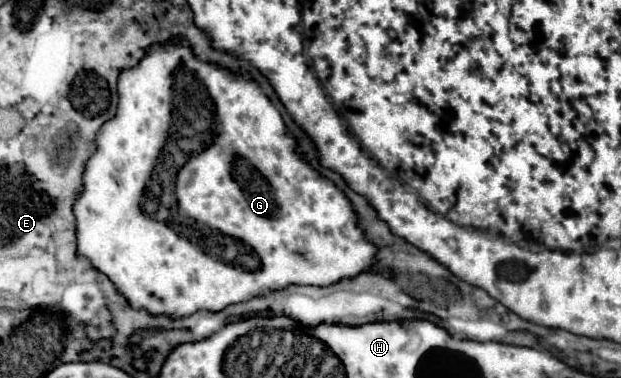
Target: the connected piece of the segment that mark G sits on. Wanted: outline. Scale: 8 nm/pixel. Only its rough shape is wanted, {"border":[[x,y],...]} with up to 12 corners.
{"border":[[249,73],[117,79],[77,255],[181,319],[377,245]]}

